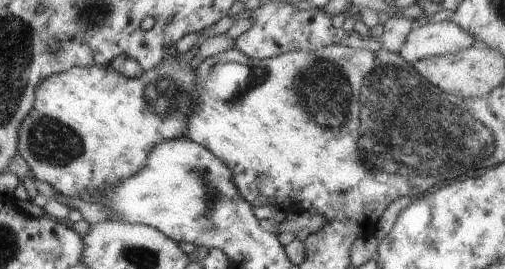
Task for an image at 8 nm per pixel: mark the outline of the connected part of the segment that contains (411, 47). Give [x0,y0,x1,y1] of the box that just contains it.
[397,21,474,64]

